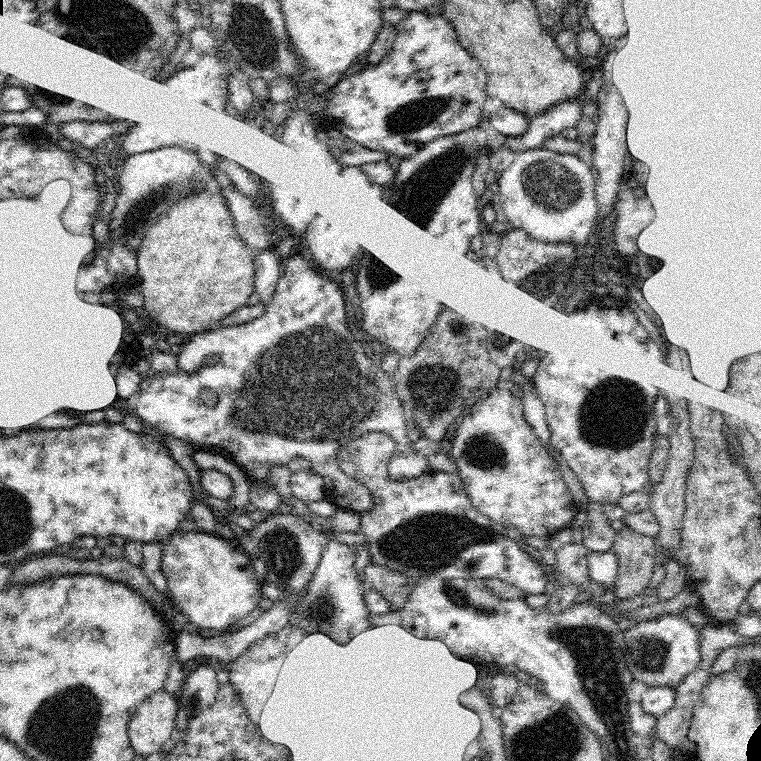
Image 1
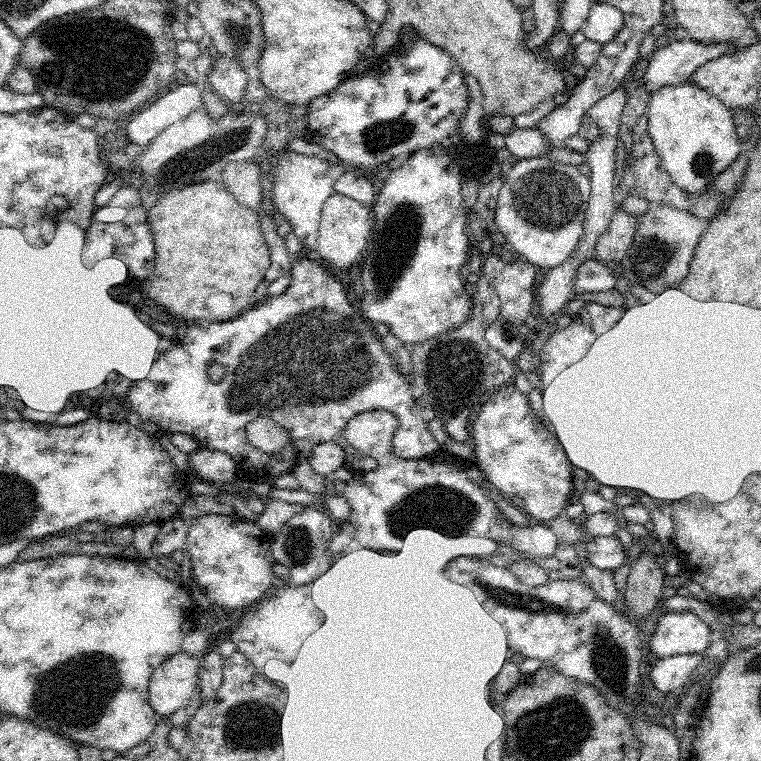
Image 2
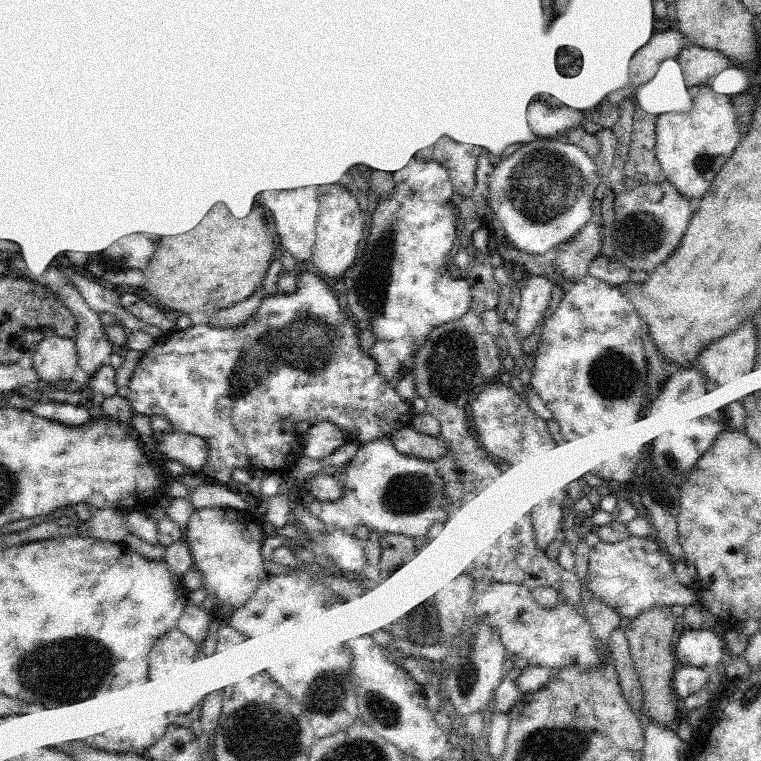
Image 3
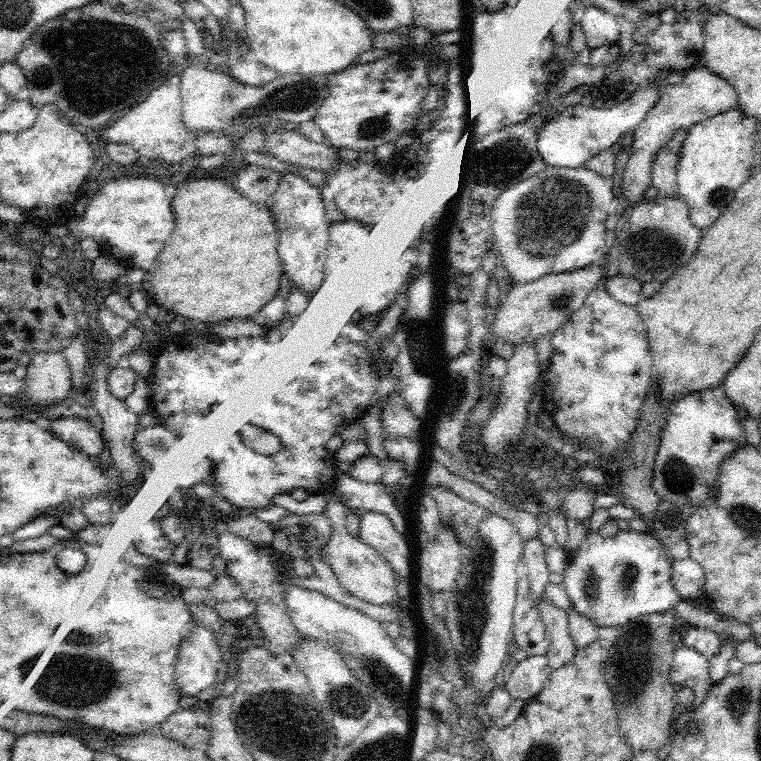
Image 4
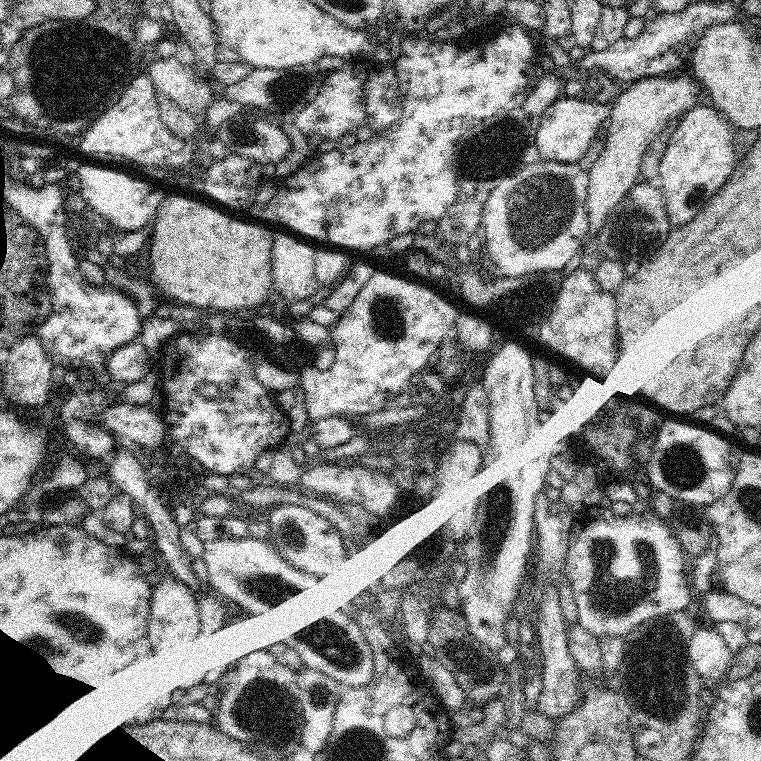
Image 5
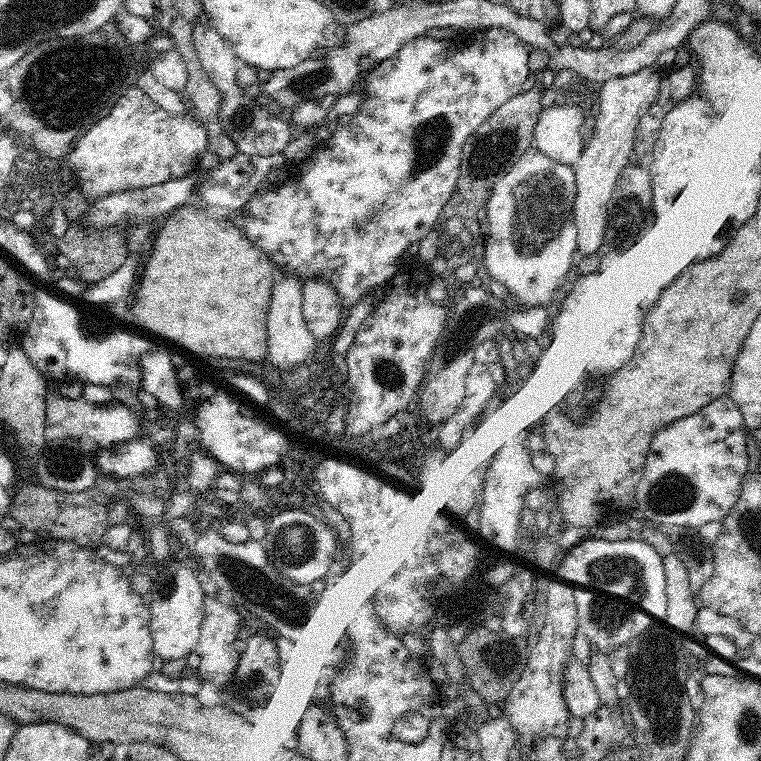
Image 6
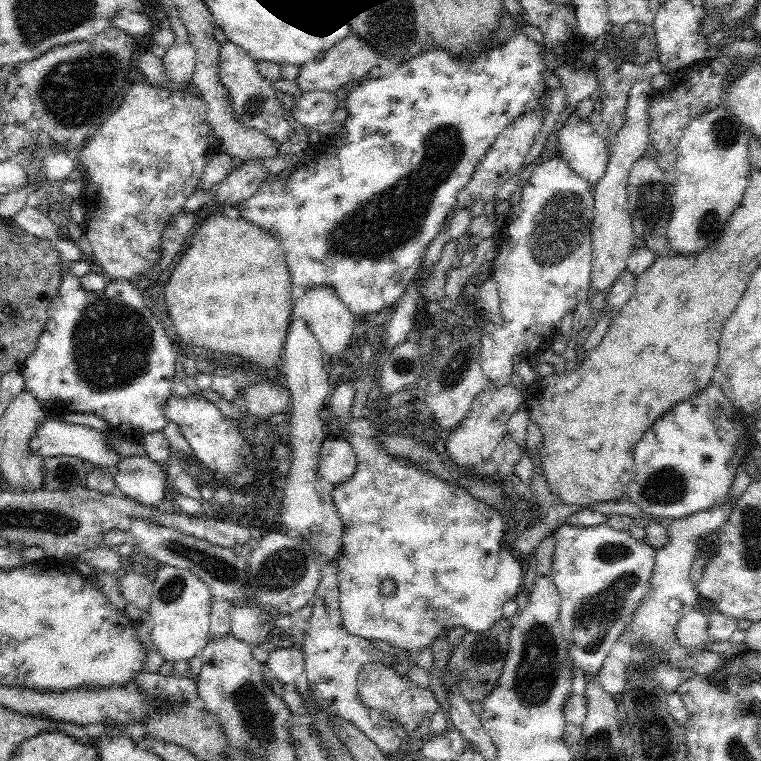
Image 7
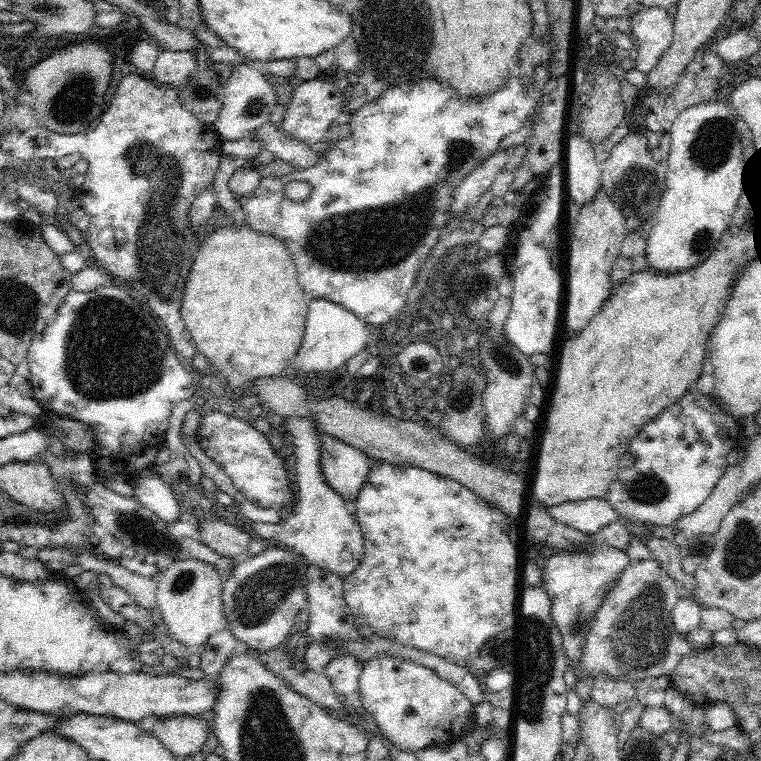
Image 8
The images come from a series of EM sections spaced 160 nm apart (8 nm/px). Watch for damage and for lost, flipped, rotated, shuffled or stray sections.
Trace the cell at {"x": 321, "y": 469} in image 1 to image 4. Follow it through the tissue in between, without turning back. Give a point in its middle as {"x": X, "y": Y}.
{"x": 306, "y": 397}

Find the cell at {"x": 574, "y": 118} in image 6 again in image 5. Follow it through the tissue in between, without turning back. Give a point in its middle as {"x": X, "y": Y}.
{"x": 564, "y": 135}

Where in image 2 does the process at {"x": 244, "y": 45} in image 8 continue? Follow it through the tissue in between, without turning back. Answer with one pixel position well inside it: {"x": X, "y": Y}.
{"x": 313, "y": 38}

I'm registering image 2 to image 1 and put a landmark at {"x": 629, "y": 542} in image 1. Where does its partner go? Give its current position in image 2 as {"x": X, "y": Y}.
{"x": 635, "y": 531}

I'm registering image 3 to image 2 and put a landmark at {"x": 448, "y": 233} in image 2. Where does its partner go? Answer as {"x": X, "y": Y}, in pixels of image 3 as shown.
{"x": 440, "y": 218}

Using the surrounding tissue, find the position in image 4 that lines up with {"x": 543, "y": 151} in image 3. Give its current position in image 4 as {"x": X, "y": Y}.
{"x": 550, "y": 177}

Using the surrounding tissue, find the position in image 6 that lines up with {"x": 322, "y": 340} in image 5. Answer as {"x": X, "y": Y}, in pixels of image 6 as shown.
{"x": 317, "y": 382}

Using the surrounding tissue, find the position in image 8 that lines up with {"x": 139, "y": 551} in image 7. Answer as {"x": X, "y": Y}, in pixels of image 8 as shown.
{"x": 143, "y": 551}

